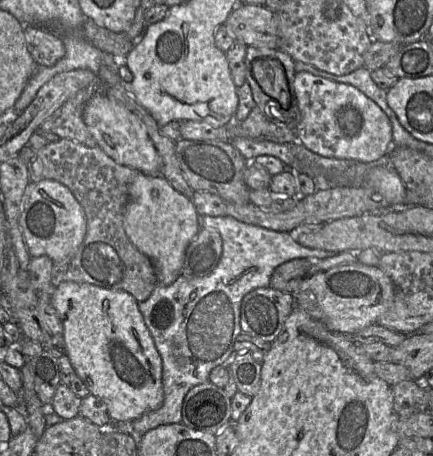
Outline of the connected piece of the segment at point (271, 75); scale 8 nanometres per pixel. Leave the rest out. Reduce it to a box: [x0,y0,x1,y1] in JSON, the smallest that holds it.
[257,60,290,109]

